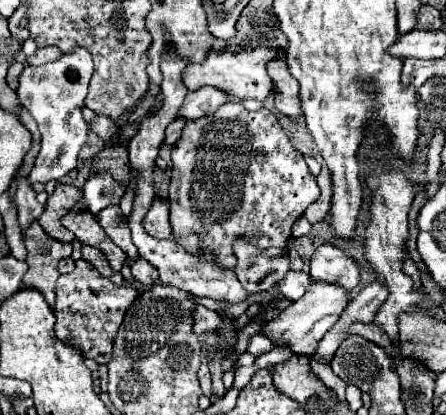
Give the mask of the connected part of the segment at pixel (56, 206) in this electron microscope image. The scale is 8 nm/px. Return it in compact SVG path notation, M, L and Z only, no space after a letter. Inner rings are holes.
M56 185L56 191L48 197L42 215L38 217L40 225L44 227L44 231L64 243L72 243L74 241L74 233L70 233L66 227L60 225L60 217L66 215L82 197L82 191L74 185Z

